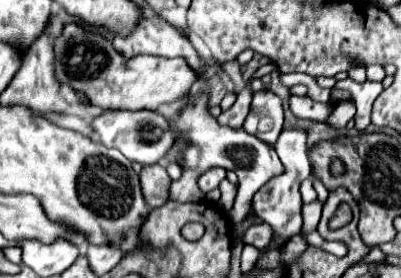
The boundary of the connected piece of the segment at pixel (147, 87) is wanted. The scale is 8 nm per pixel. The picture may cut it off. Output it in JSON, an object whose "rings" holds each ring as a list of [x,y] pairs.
{"rings":[[[67,25],[63,33],[55,39],[55,71],[61,83],[71,85],[75,91],[81,91],[89,97],[91,105],[101,109],[157,109],[163,103],[173,103],[179,99],[187,99],[191,95],[191,87],[201,79],[197,71],[183,57],[167,59],[167,57],[151,57],[141,55],[131,61],[123,61],[123,57],[111,47],[111,39],[103,31],[81,29],[79,25]]]}

